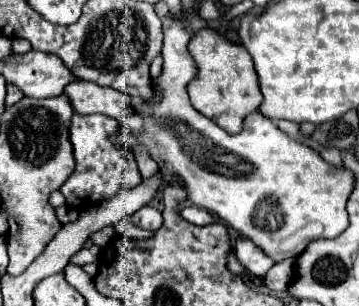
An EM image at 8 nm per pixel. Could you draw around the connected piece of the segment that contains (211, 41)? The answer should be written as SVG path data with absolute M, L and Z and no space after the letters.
M200 29L196 35L192 35L192 45L188 45L188 49L198 67L196 77L188 83L192 107L198 109L204 117L210 117L230 135L240 133L244 129L244 119L258 111L262 103L262 93L250 53L242 45L226 41L212 29Z

